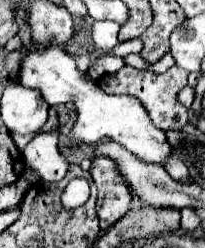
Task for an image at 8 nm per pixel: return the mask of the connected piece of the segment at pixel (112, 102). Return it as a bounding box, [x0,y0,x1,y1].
[19,41,173,165]

